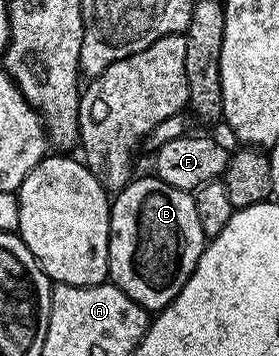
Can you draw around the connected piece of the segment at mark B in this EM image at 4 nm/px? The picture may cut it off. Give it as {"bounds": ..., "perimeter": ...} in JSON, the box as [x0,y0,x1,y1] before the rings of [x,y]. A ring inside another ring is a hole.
{"bounds":[108,175,208,311],"perimeter":[[[155,175],[135,176],[130,184],[124,186],[123,189],[117,190],[110,207],[110,246],[108,247],[110,271],[108,277],[119,289],[124,290],[133,301],[140,303],[143,309],[147,311],[160,311],[165,305],[172,303],[172,299],[176,299],[176,295],[180,295],[184,283],[188,283],[192,271],[196,271],[196,263],[200,259],[200,255],[206,250],[207,244],[208,238],[204,235],[204,231],[200,227],[200,215],[196,215],[196,203],[194,202],[193,192],[177,190],[176,187],[169,186],[168,183],[162,182],[161,179]]]}

